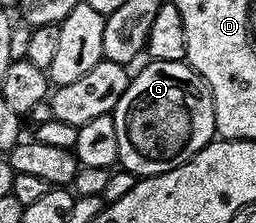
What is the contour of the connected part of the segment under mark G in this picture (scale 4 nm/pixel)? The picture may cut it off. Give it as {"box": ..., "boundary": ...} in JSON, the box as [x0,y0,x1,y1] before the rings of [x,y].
{"box":[112,61,215,179],"boundary":[[[155,61],[134,72],[123,99],[112,111],[119,139],[120,168],[138,179],[154,177],[187,163],[214,140],[215,111],[205,81],[185,61]]]}

